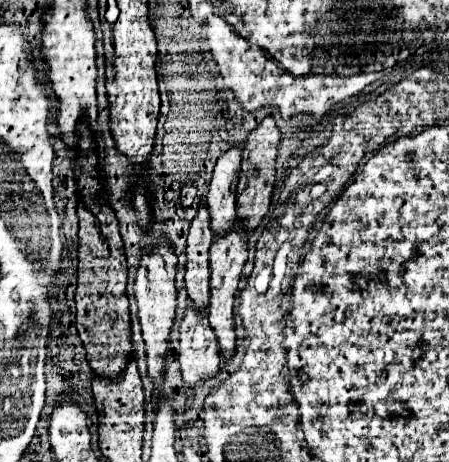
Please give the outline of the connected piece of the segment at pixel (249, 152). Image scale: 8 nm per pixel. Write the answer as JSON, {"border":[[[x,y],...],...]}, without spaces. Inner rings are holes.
{"border":[[[266,117],[258,129],[254,129],[244,145],[242,151],[242,165],[240,165],[240,175],[236,183],[236,211],[240,221],[244,221],[244,229],[254,231],[262,219],[268,213],[270,207],[270,195],[274,191],[274,163],[276,163],[276,153],[278,153],[278,143],[280,143],[280,133],[272,117]]]}

